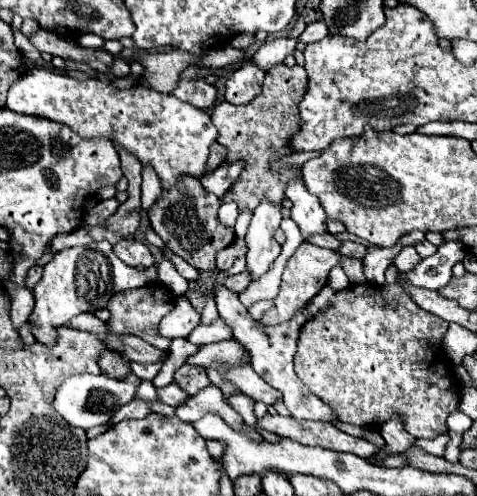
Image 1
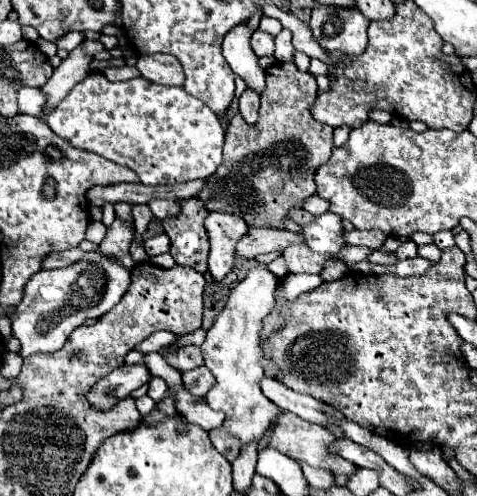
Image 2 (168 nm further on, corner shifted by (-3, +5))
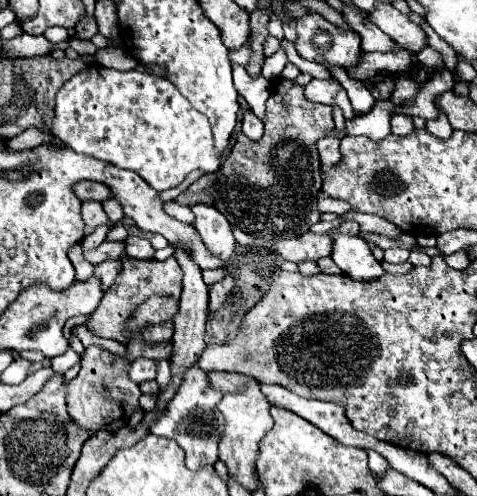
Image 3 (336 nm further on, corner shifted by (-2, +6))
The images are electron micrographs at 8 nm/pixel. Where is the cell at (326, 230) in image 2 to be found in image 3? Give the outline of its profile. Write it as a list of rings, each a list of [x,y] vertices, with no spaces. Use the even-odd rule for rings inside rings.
[[[334,234],[332,238],[334,238],[332,260],[352,280],[368,282],[368,280],[378,280],[386,274],[364,238],[346,234]]]

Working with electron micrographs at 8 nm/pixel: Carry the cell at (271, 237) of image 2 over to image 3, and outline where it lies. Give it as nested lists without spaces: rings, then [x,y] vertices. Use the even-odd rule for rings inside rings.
[[[306,232],[296,238],[276,240],[274,244],[276,244],[276,252],[280,256],[284,256],[286,260],[302,262],[302,260],[318,260],[318,258],[330,256],[334,242],[328,234]]]

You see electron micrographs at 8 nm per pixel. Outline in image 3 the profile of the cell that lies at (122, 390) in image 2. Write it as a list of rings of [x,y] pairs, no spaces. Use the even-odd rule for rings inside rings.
[[[136,358],[130,366],[130,378],[136,384],[146,382],[146,380],[154,380],[156,378],[156,368],[158,368],[158,362],[148,360],[148,358]]]

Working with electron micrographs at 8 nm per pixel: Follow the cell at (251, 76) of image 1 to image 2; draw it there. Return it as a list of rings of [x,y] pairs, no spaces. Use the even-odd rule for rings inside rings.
[[[247,87],[245,93],[239,97],[239,111],[247,123],[255,123],[259,111],[259,93]]]

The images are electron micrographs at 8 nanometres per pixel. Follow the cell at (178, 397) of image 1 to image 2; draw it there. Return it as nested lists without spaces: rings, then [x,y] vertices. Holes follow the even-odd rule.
[[[153,377],[151,381],[149,381],[149,391],[147,391],[147,395],[153,399],[153,401],[163,401],[165,399],[165,395],[167,395],[167,383],[161,379],[161,377]]]

